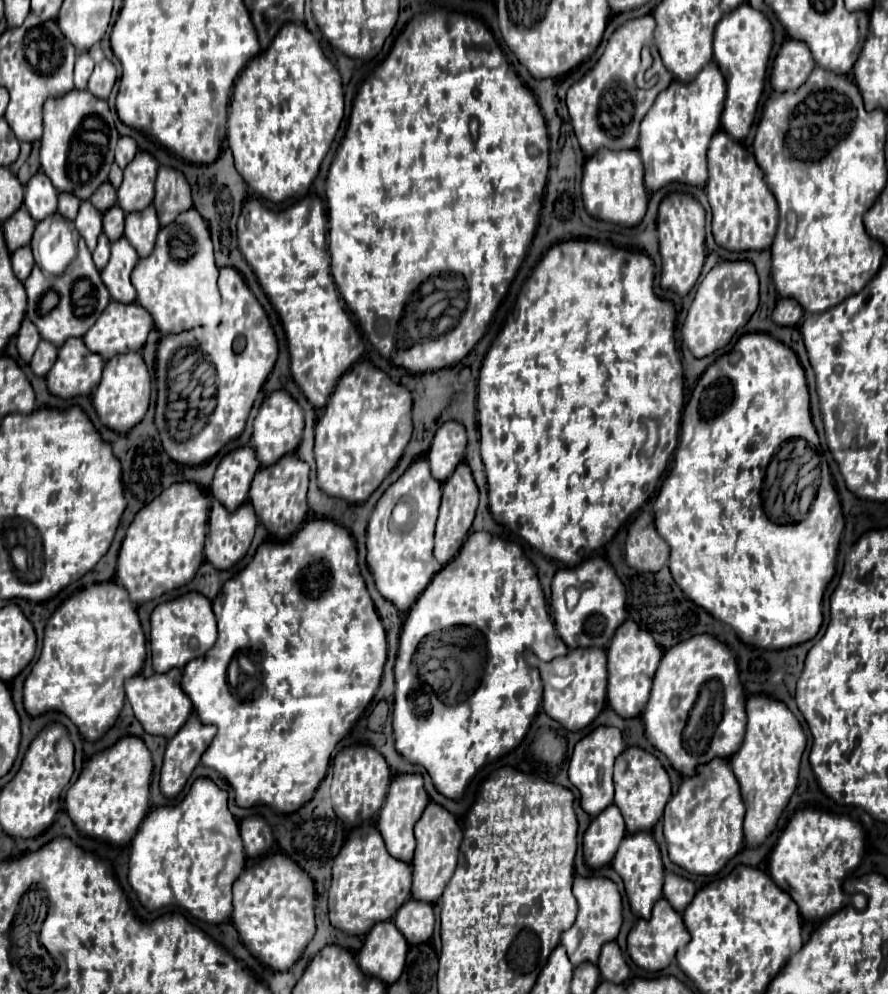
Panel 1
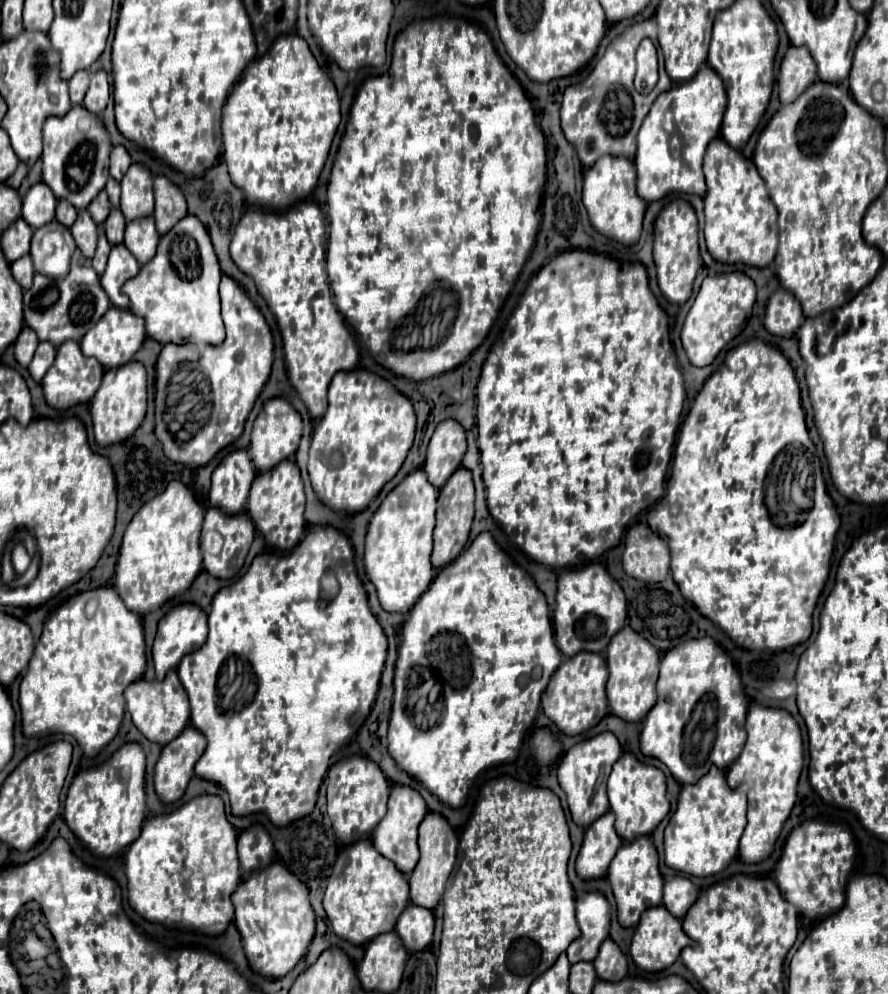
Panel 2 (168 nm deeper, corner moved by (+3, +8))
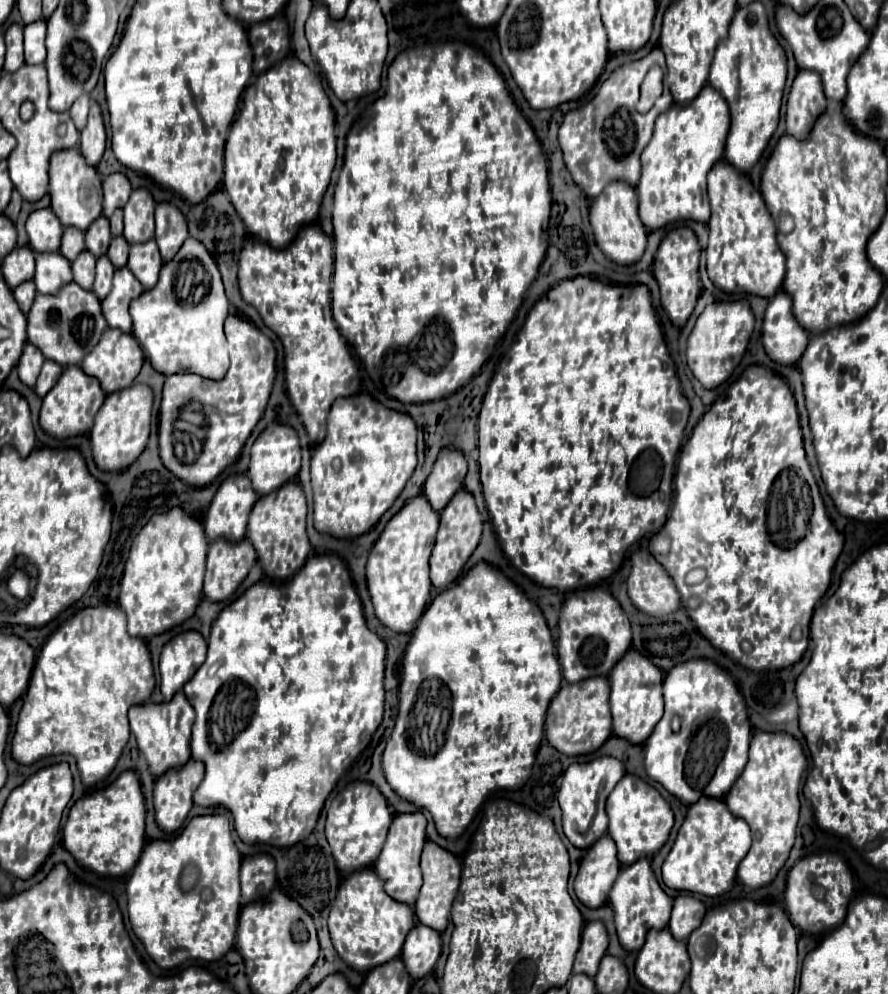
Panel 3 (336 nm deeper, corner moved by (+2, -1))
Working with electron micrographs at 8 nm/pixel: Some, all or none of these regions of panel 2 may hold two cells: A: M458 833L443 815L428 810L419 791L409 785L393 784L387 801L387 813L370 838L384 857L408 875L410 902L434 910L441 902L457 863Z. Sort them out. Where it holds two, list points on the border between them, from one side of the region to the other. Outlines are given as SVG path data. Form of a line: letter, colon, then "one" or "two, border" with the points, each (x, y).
A: two, border (429, 811), (418, 826), (418, 860), (407, 874)

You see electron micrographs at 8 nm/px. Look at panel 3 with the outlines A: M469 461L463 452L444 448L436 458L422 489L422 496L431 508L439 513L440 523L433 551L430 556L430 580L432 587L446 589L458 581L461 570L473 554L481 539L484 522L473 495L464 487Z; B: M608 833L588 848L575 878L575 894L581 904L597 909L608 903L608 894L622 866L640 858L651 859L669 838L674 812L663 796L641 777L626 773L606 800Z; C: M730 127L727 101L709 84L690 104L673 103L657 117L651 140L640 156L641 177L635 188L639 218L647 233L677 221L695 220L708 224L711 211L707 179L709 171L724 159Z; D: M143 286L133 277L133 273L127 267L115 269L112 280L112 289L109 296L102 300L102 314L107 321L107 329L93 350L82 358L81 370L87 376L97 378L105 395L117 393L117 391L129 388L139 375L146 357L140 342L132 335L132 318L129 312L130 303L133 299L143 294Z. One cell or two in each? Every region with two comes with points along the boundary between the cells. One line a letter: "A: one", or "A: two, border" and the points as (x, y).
A: two, border (464, 488), (459, 489), (450, 498), (440, 510), (440, 513)
B: two, border (608, 833), (616, 846), (616, 857), (622, 865)
C: one
D: two, border (108, 327), (114, 327), (126, 333), (131, 333)

